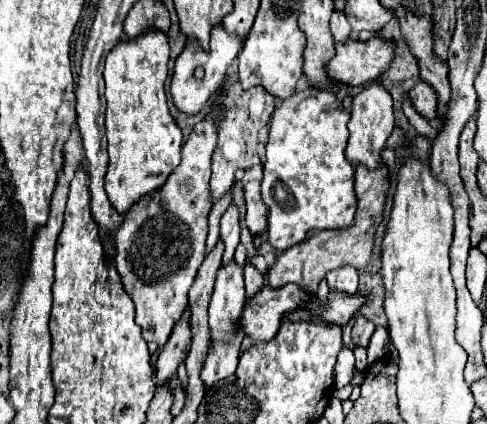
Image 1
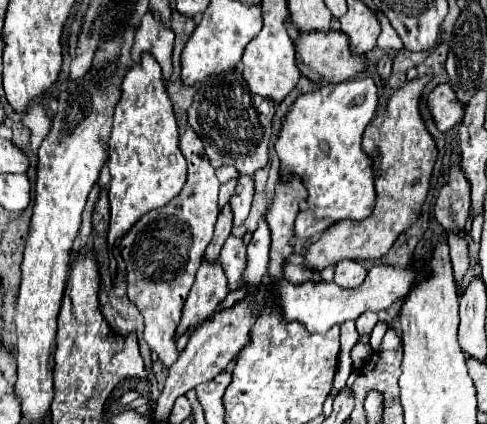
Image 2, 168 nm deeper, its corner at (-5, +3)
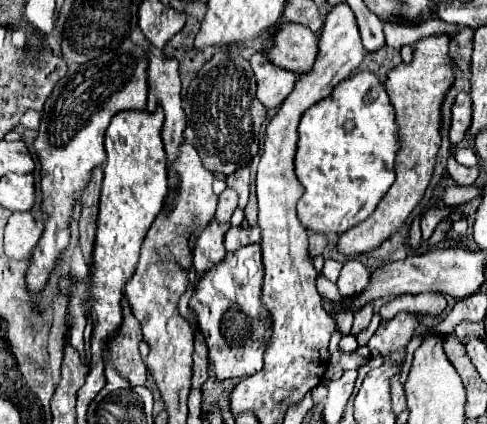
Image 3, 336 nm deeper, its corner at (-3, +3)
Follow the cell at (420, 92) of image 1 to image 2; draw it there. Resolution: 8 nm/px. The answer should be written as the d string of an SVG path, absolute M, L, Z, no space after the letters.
M448 83L446 85L438 85L430 93L428 105L430 105L430 111L434 115L436 127L442 133L448 133L450 129L454 129L464 117L464 107L462 107L462 103L458 101L454 89Z

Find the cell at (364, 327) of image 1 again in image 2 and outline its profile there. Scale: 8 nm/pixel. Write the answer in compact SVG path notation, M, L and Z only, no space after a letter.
M364 313L362 317L356 319L356 331L370 335L376 323L378 323L378 313Z

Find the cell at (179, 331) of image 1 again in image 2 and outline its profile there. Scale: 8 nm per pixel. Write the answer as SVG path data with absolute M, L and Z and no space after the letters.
M202 257L202 265L196 273L196 281L190 289L190 295L182 311L178 335L182 335L190 325L206 321L226 295L228 295L228 281L220 261L206 261Z

